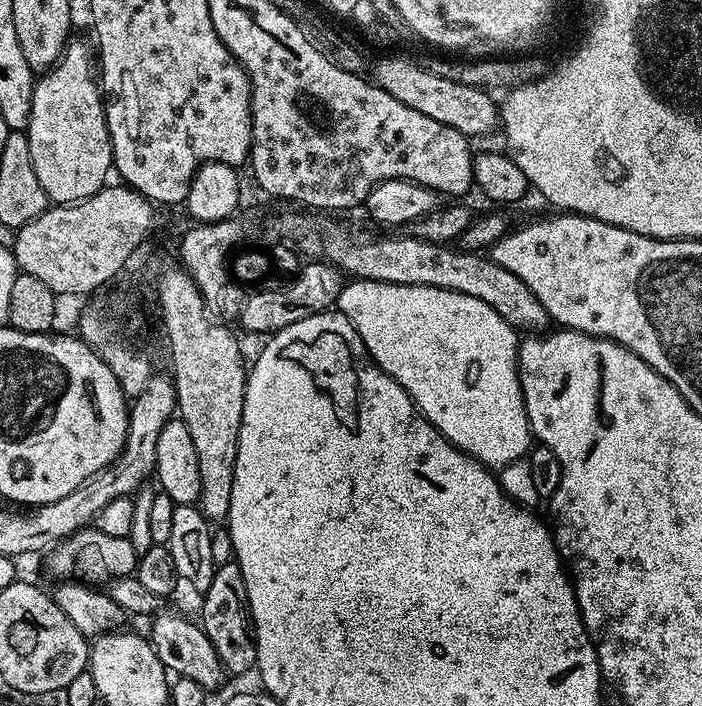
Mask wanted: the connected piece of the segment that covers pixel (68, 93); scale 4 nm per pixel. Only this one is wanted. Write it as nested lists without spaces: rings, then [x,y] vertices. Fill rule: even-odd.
[[[76,38],[69,39],[64,45],[64,54],[55,67],[43,73],[32,86],[30,122],[26,129],[30,142],[30,162],[34,162],[34,174],[38,174],[42,190],[46,190],[49,201],[56,206],[76,204],[90,198],[109,183],[108,172],[110,176],[114,168],[110,123],[104,117],[104,104],[100,101],[100,88],[96,85],[94,52],[89,48]]]

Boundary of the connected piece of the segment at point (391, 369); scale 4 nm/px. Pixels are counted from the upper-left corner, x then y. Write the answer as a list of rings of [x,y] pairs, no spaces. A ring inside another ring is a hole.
[[[357,279],[336,299],[336,308],[354,326],[372,361],[406,390],[420,413],[452,445],[493,470],[527,457],[534,437],[528,426],[520,370],[514,366],[514,332],[484,332],[484,308],[466,308],[462,316],[460,308],[452,312],[436,308],[436,316],[412,316],[412,286]]]

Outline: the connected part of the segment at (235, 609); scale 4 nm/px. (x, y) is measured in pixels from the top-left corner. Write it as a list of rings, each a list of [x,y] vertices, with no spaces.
[[[228,562],[215,569],[210,578],[210,586],[202,594],[204,605],[200,608],[198,623],[203,628],[210,646],[218,654],[225,673],[240,676],[243,672],[256,668],[256,638],[248,610],[246,582],[242,570],[235,562]]]

